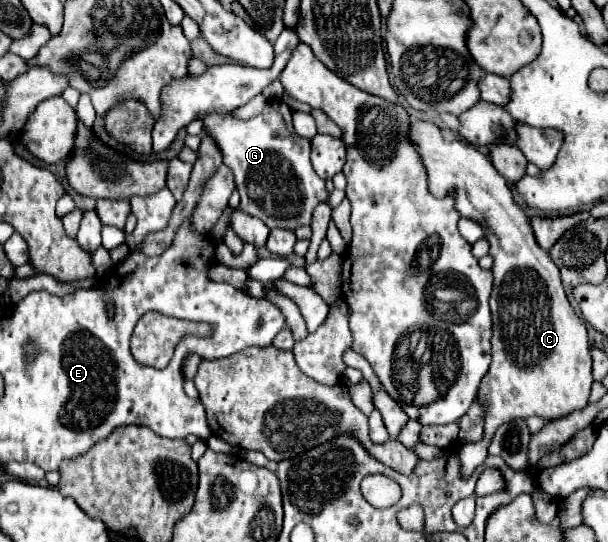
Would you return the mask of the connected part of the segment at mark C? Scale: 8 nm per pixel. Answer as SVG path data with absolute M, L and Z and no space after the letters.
M426 120L410 122L408 138L412 146L418 150L422 164L428 172L428 190L436 198L446 198L452 194L454 208L462 218L471 218L484 226L484 238L490 242L488 254L492 256L492 274L494 274L494 286L490 294L490 310L492 310L492 322L494 322L494 334L492 334L492 364L482 378L478 400L488 404L486 414L486 428L484 428L484 440L474 444L458 446L458 458L460 458L460 474L472 476L472 472L484 464L486 460L486 448L492 432L516 416L530 418L530 416L542 416L544 420L554 420L560 416L566 416L572 410L582 410L588 404L590 386L592 386L592 358L590 358L590 342L584 322L576 316L574 308L570 306L558 266L550 258L550 254L540 248L536 242L536 236L530 226L530 218L524 214L524 210L516 204L514 194L508 186L508 182L494 170L490 160L478 152L472 146L466 146L462 140L450 140L444 142L444 136L440 128Z

